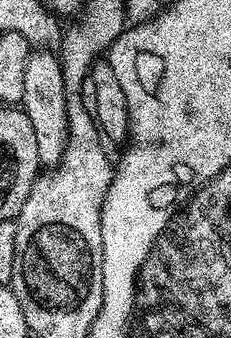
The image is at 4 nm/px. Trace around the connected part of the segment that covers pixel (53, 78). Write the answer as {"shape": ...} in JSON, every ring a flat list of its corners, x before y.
{"shape":[[53,52,30,53,27,59,27,69,23,71,23,96,19,106,24,110,27,120,31,120,31,128,35,131,35,144,39,147,39,160,42,167,56,166,65,151,65,145,69,139,67,98,58,55]]}

